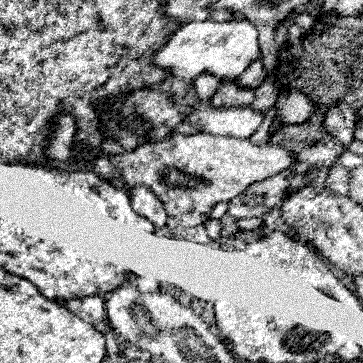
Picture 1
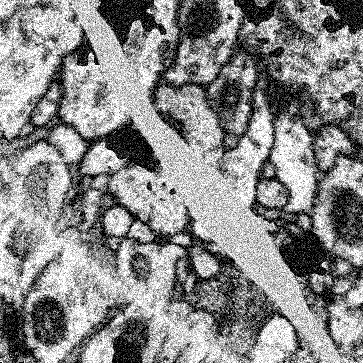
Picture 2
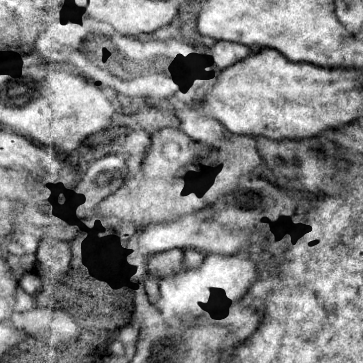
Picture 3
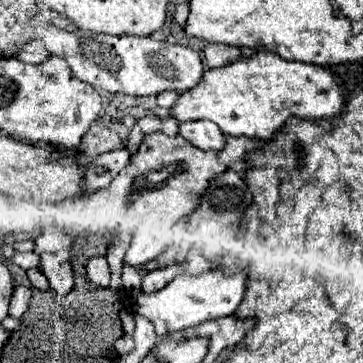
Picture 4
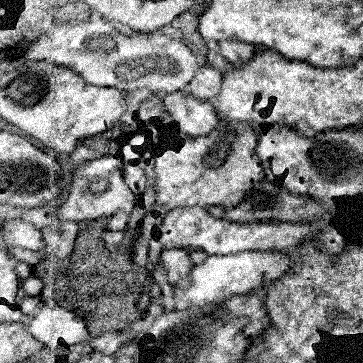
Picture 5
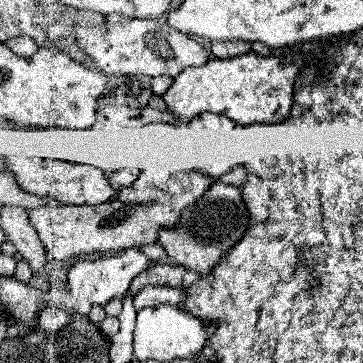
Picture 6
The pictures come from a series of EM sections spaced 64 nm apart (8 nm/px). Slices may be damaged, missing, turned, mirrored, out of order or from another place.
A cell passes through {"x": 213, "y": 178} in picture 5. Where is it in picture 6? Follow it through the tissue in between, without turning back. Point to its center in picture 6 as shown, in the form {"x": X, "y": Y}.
{"x": 163, "y": 190}

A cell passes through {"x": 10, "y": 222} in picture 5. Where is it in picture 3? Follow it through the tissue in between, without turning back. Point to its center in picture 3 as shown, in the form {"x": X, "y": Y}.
{"x": 29, "y": 241}

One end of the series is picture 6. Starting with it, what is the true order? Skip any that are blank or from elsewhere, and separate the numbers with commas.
6, 4, 1, 3, 2, 5

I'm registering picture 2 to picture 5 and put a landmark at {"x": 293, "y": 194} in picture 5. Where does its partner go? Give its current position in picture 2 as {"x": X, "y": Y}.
{"x": 230, "y": 62}

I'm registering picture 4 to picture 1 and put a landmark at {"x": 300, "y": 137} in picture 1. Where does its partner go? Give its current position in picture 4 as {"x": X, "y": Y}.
{"x": 92, "y": 239}

